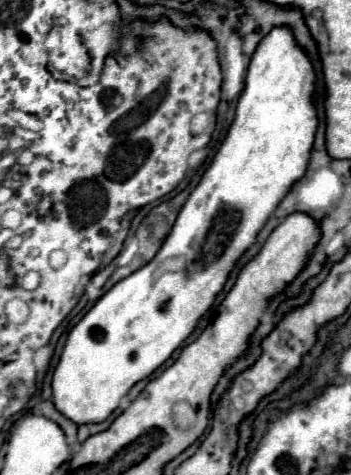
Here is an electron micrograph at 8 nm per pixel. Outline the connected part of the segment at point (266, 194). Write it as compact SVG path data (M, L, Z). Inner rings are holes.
M274 26L270 34L262 38L250 60L246 86L222 146L204 172L200 184L182 206L176 224L158 254L146 266L114 284L70 330L52 376L52 402L62 416L78 426L104 422L118 408L118 402L128 394L128 390L162 366L196 330L200 318L212 308L218 292L224 288L236 262L254 244L258 232L274 214L282 198L306 174L318 130L314 88L314 66L306 52L298 46L292 28Z

